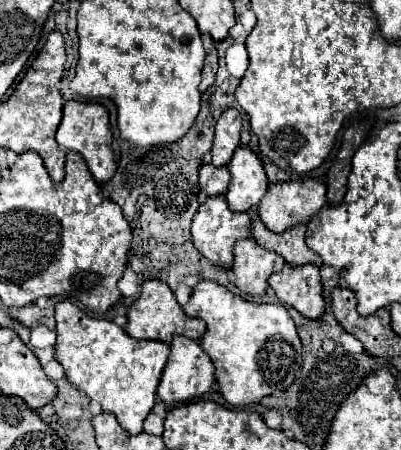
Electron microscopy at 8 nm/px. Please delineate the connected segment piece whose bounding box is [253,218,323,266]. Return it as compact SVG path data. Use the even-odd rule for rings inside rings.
M255 218L253 220L253 238L265 250L271 250L283 256L285 262L291 266L303 266L303 264L323 266L323 260L315 252L311 252L305 244L305 226L303 224L301 226L297 224L285 230L283 234L273 234L265 228L265 224L259 218Z

